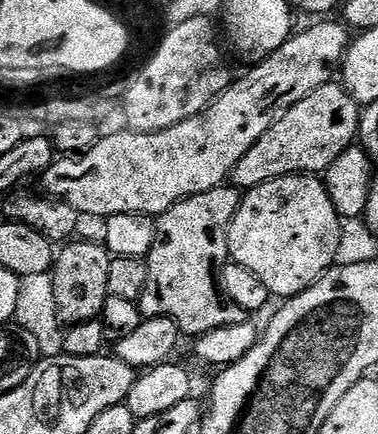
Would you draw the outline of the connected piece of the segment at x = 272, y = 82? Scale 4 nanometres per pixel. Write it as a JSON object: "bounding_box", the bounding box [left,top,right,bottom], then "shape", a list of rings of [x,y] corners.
{"bounding_box":[40,20,352,219],"shape":[[[318,20],[315,26],[295,33],[279,50],[272,52],[261,62],[251,65],[243,78],[235,77],[230,87],[207,108],[199,110],[196,116],[183,117],[180,124],[164,128],[160,132],[136,132],[133,128],[121,128],[115,134],[99,137],[92,148],[82,154],[55,157],[54,162],[40,176],[40,183],[47,195],[55,200],[65,200],[79,214],[91,214],[104,219],[120,212],[136,212],[157,216],[180,200],[208,192],[223,185],[229,179],[236,164],[308,92],[320,88],[328,80],[326,65],[341,63],[350,49],[352,34],[341,21]]]}

